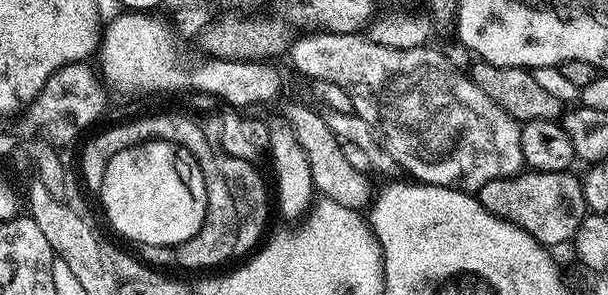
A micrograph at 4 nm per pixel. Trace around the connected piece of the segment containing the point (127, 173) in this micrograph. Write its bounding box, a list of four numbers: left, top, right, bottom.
[98,140,206,246]

